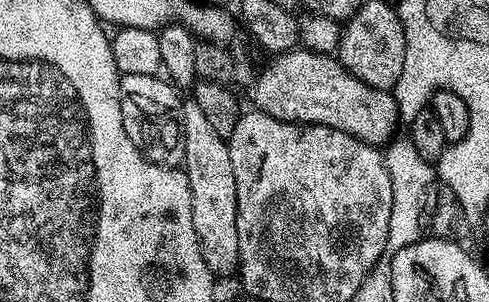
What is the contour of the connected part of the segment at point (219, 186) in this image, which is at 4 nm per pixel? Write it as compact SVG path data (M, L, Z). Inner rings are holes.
M194 99L182 102L182 124L184 137L184 157L182 168L185 170L193 199L193 227L201 243L201 255L212 275L219 273L234 274L239 267L239 248L237 247L237 187L233 183L233 163L229 163L227 142L217 135L208 117L197 107Z

